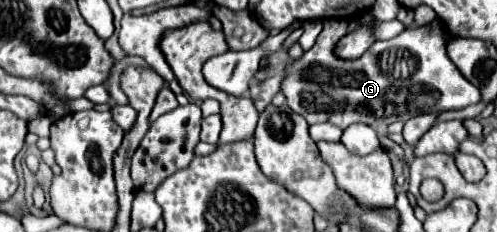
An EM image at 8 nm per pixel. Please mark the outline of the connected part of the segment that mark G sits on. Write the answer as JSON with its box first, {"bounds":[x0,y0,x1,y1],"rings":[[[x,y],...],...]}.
{"bounds":[281,19,481,129],"rings":[[[435,19],[431,25],[403,31],[395,39],[375,41],[365,51],[365,55],[355,61],[335,59],[333,47],[327,47],[325,43],[327,43],[327,37],[317,37],[317,43],[313,45],[313,49],[309,49],[301,59],[287,65],[285,79],[281,83],[281,89],[283,89],[283,95],[287,97],[289,107],[295,113],[303,115],[309,125],[329,121],[341,129],[345,129],[351,123],[365,123],[375,129],[385,129],[393,121],[405,123],[407,119],[423,113],[463,109],[481,99],[479,89],[473,83],[469,83],[461,75],[461,71],[451,63],[445,49],[445,27],[441,25],[439,19]]]}

